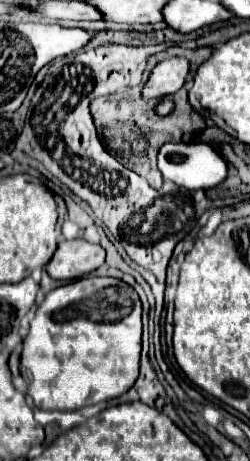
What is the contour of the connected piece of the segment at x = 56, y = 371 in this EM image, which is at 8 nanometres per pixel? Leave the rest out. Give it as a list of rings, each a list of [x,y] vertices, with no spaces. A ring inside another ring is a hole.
[[[85,277],[85,279],[66,282],[61,287],[53,289],[51,293],[47,293],[45,301],[39,305],[35,319],[31,321],[29,335],[23,341],[21,375],[27,381],[27,393],[35,401],[35,405],[39,405],[41,409],[49,409],[49,411],[75,411],[75,409],[81,409],[87,405],[95,405],[95,403],[119,397],[125,391],[129,391],[139,375],[139,355],[141,355],[141,301],[139,301],[139,295],[135,293],[135,289],[127,283],[123,283],[121,279],[113,279],[113,277]]]

